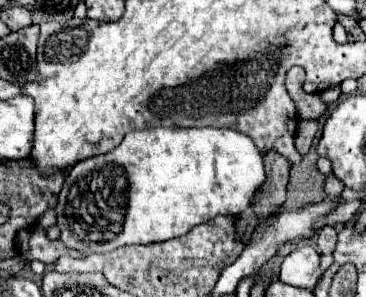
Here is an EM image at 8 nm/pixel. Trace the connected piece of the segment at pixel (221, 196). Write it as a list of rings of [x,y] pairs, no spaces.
[[[155,127],[155,129],[145,129],[145,131],[133,131],[127,133],[125,139],[109,153],[103,155],[95,155],[95,157],[87,157],[79,163],[75,163],[75,167],[69,169],[63,189],[59,193],[59,203],[55,207],[57,213],[57,227],[61,229],[61,241],[73,249],[81,249],[87,255],[97,251],[97,253],[105,253],[105,251],[113,251],[117,247],[123,245],[145,245],[145,243],[161,243],[161,241],[169,241],[173,237],[181,237],[183,233],[191,231],[195,225],[199,223],[207,223],[211,219],[215,219],[217,215],[239,215],[247,209],[247,205],[251,203],[251,199],[255,197],[255,193],[259,191],[259,187],[265,183],[267,173],[265,173],[265,165],[263,165],[263,153],[255,147],[253,139],[233,131],[233,129],[217,129],[217,127],[203,127],[203,129],[165,129],[165,127]]]

